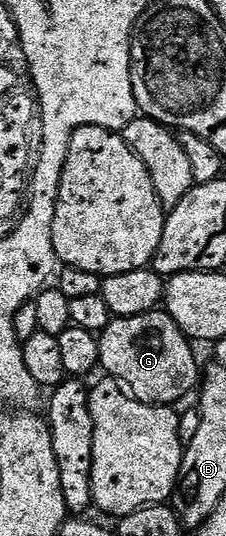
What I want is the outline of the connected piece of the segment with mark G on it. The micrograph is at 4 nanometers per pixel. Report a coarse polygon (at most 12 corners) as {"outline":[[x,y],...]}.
{"outline":[[158,309],[100,332],[104,374],[177,405],[199,383],[189,336]]}

